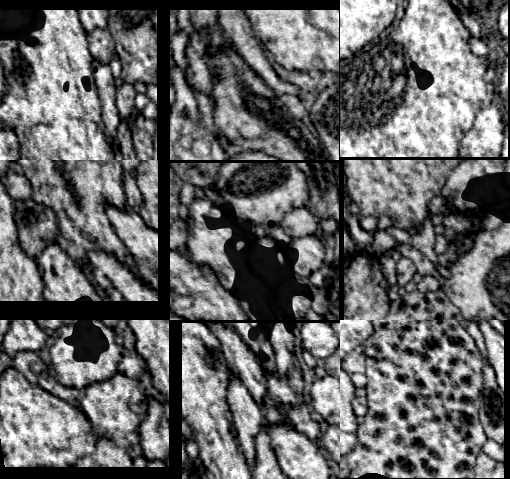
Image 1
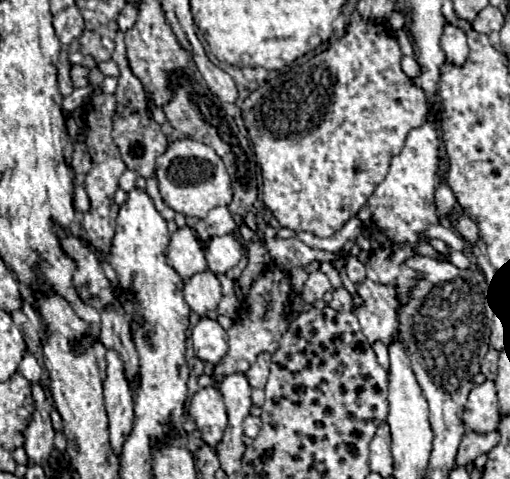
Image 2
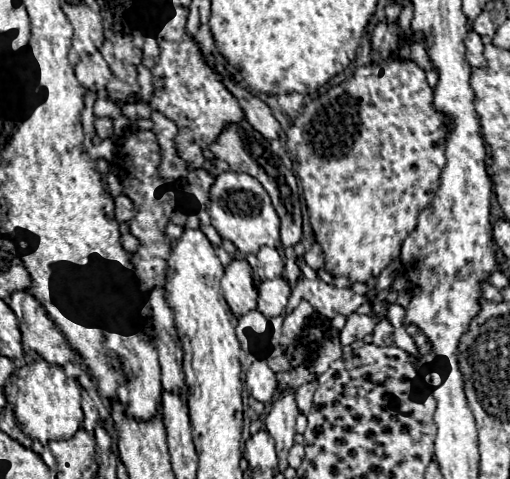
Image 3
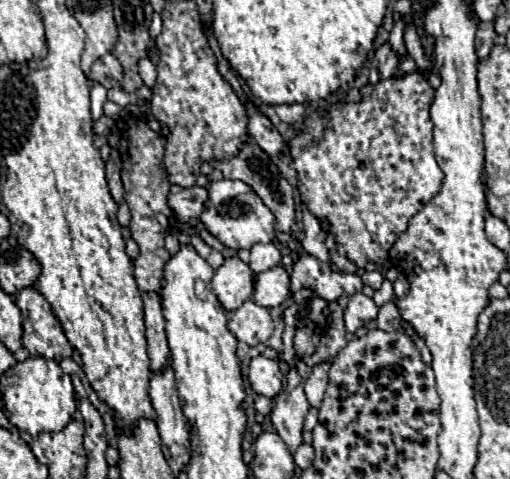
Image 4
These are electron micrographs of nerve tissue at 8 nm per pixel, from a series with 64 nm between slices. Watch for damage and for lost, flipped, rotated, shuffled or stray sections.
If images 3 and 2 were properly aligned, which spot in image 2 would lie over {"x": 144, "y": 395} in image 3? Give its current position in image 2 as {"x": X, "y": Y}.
{"x": 84, "y": 343}

